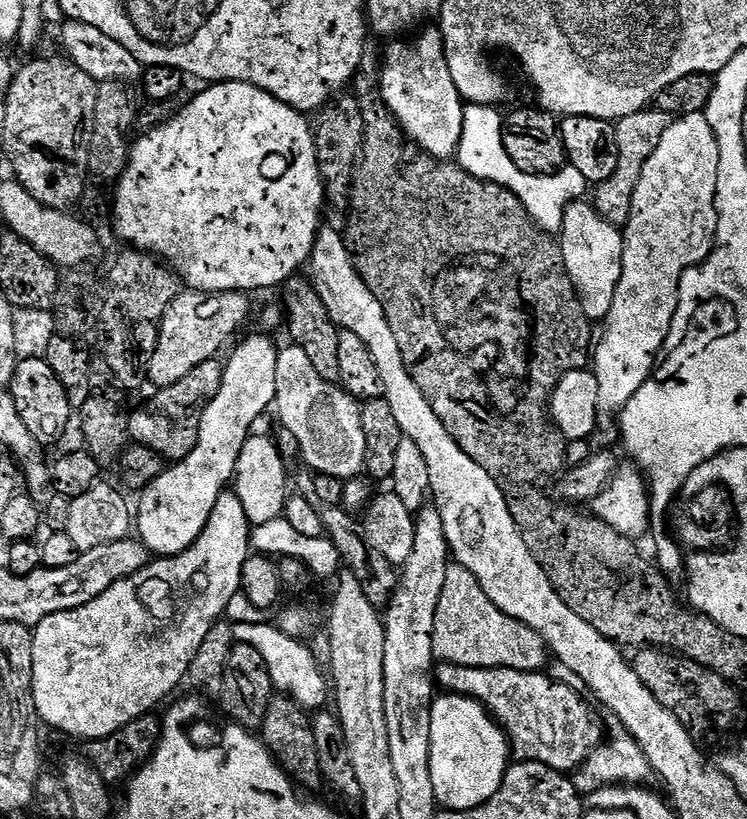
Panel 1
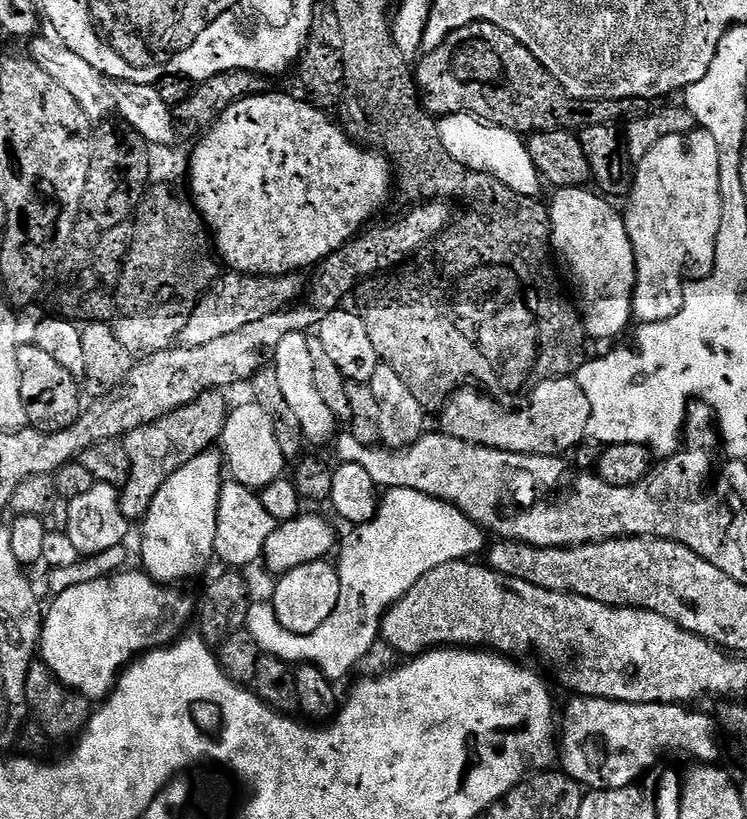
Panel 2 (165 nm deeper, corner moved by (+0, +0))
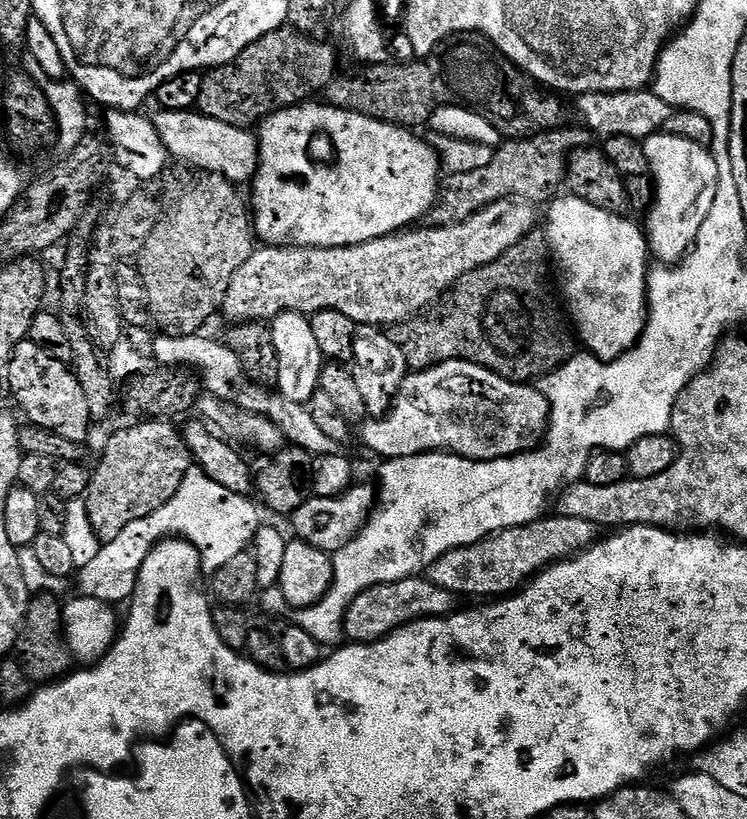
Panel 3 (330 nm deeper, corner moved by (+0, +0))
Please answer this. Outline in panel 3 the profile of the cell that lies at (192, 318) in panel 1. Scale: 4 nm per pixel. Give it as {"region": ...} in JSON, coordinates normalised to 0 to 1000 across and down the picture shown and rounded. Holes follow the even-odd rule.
{"region":[[[668,244],[602,276],[558,277],[556,281],[537,281],[522,288],[513,288],[489,298],[458,300],[456,303],[375,303],[364,299],[344,302],[335,315],[313,332],[308,353],[297,377],[307,394],[361,393],[376,381],[404,381],[416,383],[430,379],[452,379],[463,383],[478,398],[529,398],[542,391],[561,386],[578,375],[589,363],[612,347],[624,335],[665,317],[683,300],[688,300],[704,286],[719,277],[719,250],[708,244]]]}

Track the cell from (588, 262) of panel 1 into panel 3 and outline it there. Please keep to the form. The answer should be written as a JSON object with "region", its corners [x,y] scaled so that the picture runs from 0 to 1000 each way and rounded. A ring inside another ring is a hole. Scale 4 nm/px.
{"region":[[[755,237],[740,243],[732,250],[731,258],[734,258],[731,287],[736,313],[743,326],[744,322],[750,326],[750,347],[755,350],[752,366],[758,372],[759,385],[768,397],[770,409],[775,419],[778,415],[787,424],[783,426],[799,440],[810,442],[826,440],[857,416],[857,409],[862,405],[870,331],[870,321],[867,322],[870,304],[863,284],[858,275],[855,278],[849,270],[839,269],[835,261],[790,252],[790,247],[779,247],[779,242],[764,237]]]}

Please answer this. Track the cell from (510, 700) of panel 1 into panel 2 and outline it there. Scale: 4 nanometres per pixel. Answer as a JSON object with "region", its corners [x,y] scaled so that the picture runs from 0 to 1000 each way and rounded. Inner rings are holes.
{"region":[[[778,850],[766,852],[760,860],[760,866],[752,869],[752,888],[747,894],[747,933],[756,947],[762,947],[766,952],[771,952],[787,965],[810,967],[811,965],[833,965],[834,962],[847,961],[893,918],[906,918],[910,923],[922,923],[926,930],[937,933],[957,934],[959,928],[964,923],[964,904],[959,900],[961,895],[961,884],[957,878],[953,879],[942,869],[925,869],[925,863],[914,860],[845,860],[843,857],[827,857],[826,855],[813,855],[805,850]]]}

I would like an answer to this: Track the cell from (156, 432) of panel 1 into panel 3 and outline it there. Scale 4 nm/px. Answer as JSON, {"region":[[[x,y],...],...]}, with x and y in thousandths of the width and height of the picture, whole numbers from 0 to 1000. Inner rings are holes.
{"region":[[[203,510],[199,518],[166,523],[145,537],[134,563],[122,573],[115,602],[120,641],[135,662],[147,661],[174,637],[195,632],[233,607],[252,573],[258,570],[256,549],[234,516]]]}

